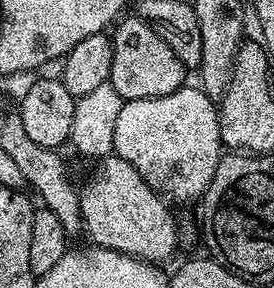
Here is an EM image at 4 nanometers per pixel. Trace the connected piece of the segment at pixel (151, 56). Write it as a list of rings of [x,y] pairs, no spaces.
[[[136,16],[124,18],[116,23],[111,34],[113,59],[108,85],[119,92],[122,100],[163,97],[180,89],[186,81],[187,71],[175,52],[171,52],[171,48],[145,19]]]

